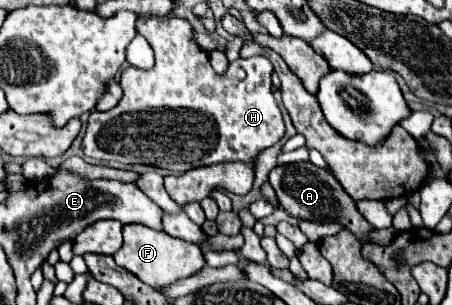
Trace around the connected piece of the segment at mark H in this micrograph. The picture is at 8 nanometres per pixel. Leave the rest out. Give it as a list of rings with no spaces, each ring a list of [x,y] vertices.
[[[147,16],[147,18],[137,18],[137,32],[149,42],[149,46],[153,48],[155,52],[155,66],[151,70],[139,70],[139,68],[133,68],[133,66],[127,66],[121,74],[121,88],[125,88],[125,94],[121,98],[121,102],[107,110],[107,112],[91,112],[89,114],[89,122],[87,122],[87,130],[85,130],[85,136],[83,136],[83,152],[85,156],[91,156],[91,158],[97,158],[97,160],[105,160],[105,162],[121,162],[121,164],[147,164],[147,166],[157,166],[157,168],[167,168],[167,170],[173,170],[173,172],[187,172],[187,170],[193,170],[193,168],[199,168],[199,166],[211,166],[211,164],[219,164],[219,162],[231,162],[231,160],[251,160],[255,158],[261,150],[277,144],[283,134],[285,134],[285,122],[283,122],[283,116],[281,116],[281,110],[273,98],[273,92],[271,92],[271,72],[273,72],[273,66],[267,58],[263,56],[253,56],[253,58],[237,58],[235,62],[229,64],[229,68],[225,70],[225,74],[215,74],[215,70],[211,68],[209,64],[209,54],[205,50],[201,50],[193,40],[191,40],[191,24],[183,18],[155,18],[155,16]]]

